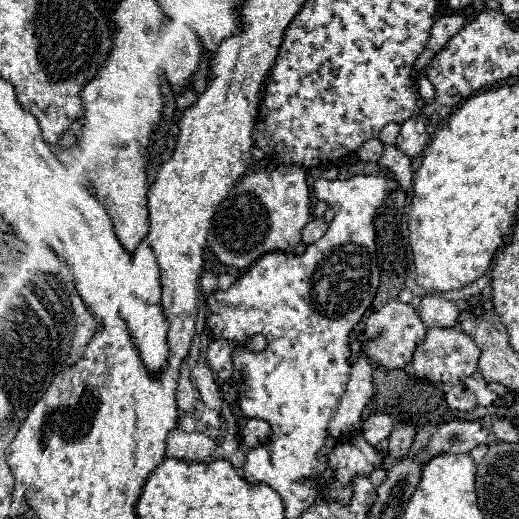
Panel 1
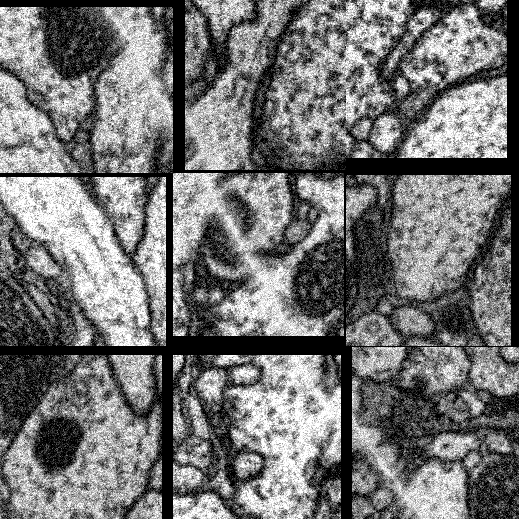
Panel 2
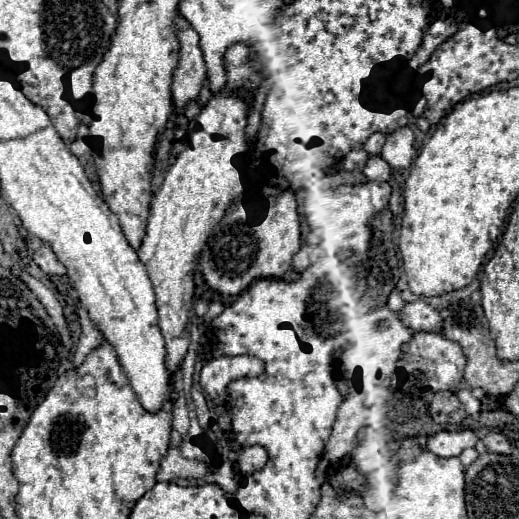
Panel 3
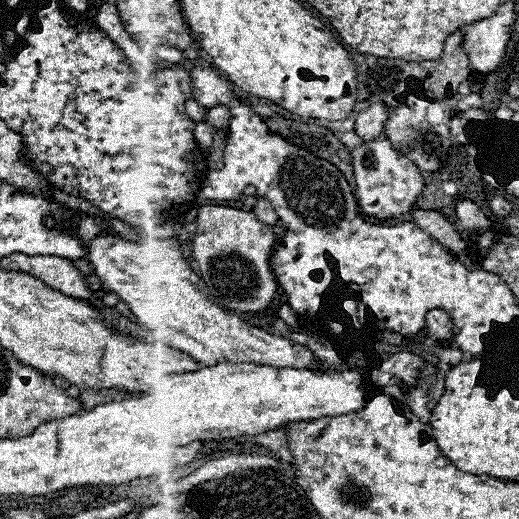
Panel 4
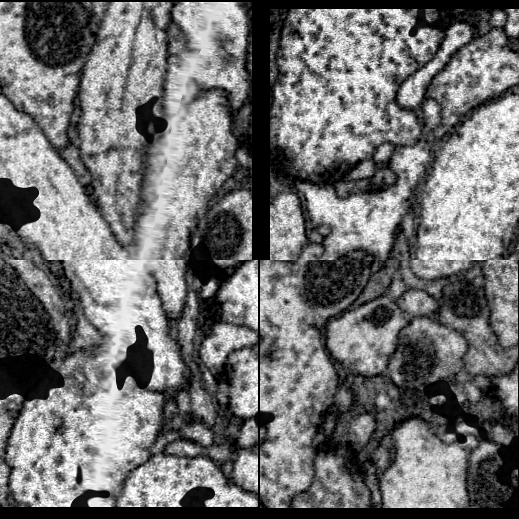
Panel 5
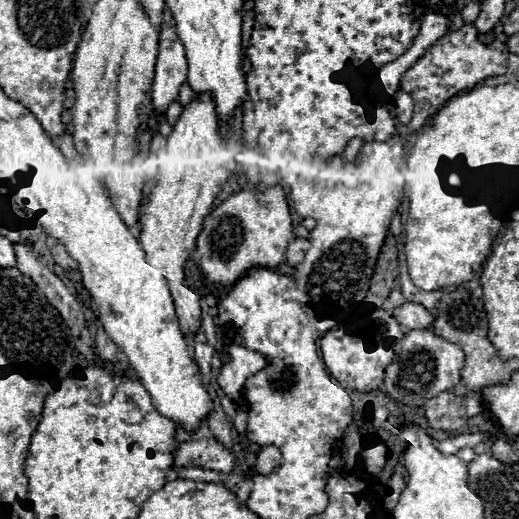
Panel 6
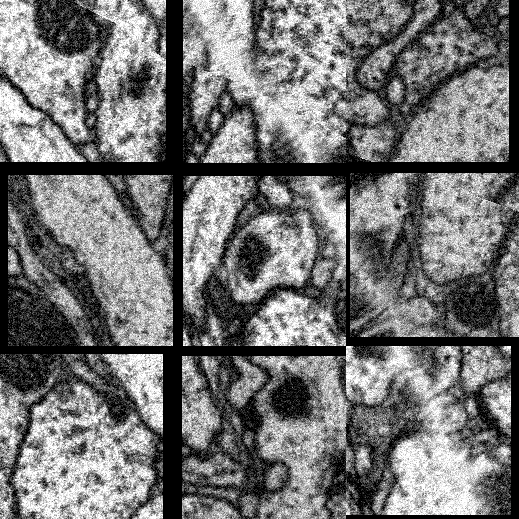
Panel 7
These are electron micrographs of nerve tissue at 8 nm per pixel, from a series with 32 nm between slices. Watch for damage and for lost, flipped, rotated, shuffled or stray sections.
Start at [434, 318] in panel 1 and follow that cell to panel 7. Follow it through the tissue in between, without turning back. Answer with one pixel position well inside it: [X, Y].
[419, 310]

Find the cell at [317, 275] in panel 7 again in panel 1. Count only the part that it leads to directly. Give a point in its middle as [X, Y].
[316, 228]

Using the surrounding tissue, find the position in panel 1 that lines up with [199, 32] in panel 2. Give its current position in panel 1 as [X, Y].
[189, 47]

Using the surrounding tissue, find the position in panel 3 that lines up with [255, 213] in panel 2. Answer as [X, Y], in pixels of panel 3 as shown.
[264, 238]

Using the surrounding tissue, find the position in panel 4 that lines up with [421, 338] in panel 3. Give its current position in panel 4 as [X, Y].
[394, 126]

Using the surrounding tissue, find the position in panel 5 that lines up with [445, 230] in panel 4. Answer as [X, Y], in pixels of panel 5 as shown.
[342, 409]

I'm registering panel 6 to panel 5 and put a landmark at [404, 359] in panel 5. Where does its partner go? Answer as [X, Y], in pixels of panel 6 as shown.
[402, 373]

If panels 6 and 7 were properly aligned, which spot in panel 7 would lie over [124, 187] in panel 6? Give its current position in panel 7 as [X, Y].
[149, 208]

